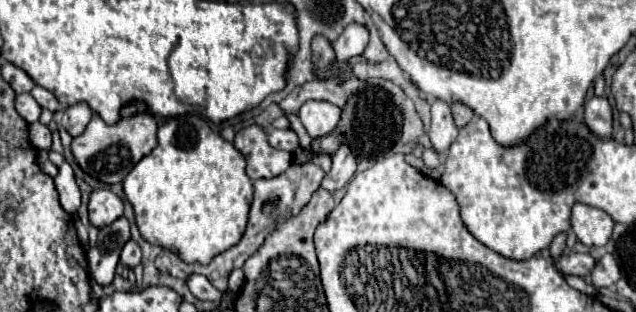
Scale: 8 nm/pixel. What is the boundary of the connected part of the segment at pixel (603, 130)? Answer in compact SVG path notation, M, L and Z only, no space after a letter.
M594 96L584 106L584 122L598 138L608 138L612 134L612 108L606 98Z

